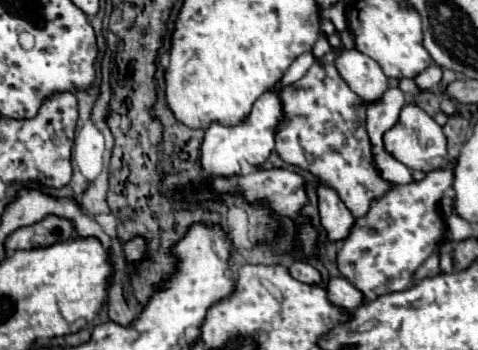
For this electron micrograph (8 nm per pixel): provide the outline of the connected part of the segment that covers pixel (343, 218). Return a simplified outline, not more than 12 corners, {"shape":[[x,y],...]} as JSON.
{"shape":[[318,188],[322,228],[332,244],[346,240],[354,216],[330,190]]}

